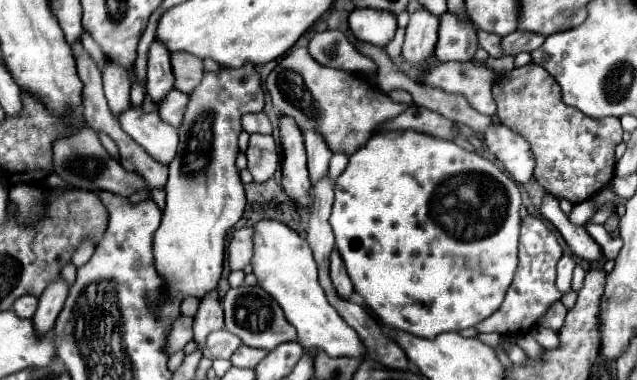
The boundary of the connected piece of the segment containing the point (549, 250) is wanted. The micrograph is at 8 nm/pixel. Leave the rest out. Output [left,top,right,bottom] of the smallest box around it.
[475,215,563,335]

